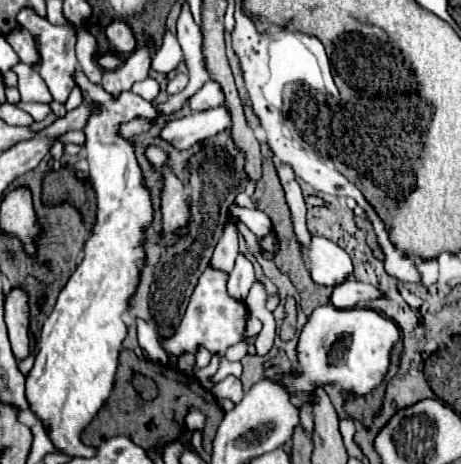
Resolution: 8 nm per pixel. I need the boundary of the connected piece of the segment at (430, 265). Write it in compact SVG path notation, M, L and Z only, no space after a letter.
M417 258L415 260L419 272L421 272L421 284L429 286L433 282L437 282L437 276L439 276L439 268L437 268L437 260L435 258L429 258L429 260L423 260L423 258Z

